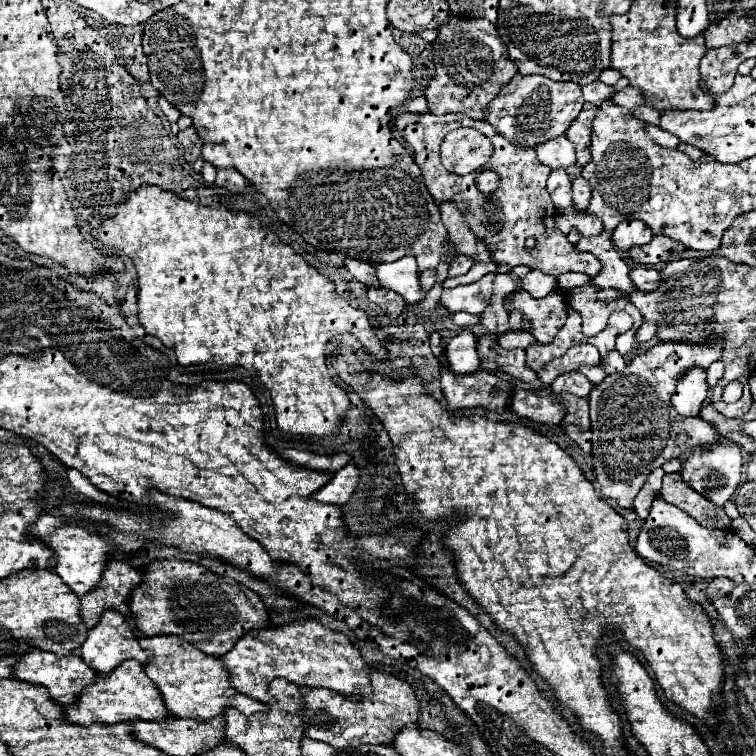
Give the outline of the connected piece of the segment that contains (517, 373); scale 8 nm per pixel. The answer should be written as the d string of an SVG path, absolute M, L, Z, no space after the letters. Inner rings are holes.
M481 336L477 352L479 352L479 358L481 358L481 368L483 370L487 370L487 372L497 372L497 370L505 372L505 374L513 376L515 380L527 382L533 390L545 388L545 384L541 384L537 380L537 374L527 366L525 350L521 350L521 348L517 348L517 350L503 350L489 336Z

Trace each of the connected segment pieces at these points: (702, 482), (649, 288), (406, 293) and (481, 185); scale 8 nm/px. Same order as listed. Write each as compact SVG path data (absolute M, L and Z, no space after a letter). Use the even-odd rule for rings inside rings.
M715 444L709 448L693 450L689 454L689 458L685 458L685 462L683 462L681 476L695 492L699 492L707 500L715 502L717 506L723 506L733 496L735 488L739 486L741 466L743 466L741 446L737 446L737 444Z
M637 266L631 270L631 280L635 282L637 290L643 290L643 292L653 292L659 288L659 282L661 282L661 274L653 268L643 268L643 266Z
M403 256L401 260L389 264L379 264L377 278L383 288L395 290L409 304L419 304L423 298L427 298L427 292L419 282L419 268L413 256Z
M489 170L479 172L479 176L475 180L477 180L477 188L483 194L491 194L495 188L499 188L499 178L493 172L489 172Z

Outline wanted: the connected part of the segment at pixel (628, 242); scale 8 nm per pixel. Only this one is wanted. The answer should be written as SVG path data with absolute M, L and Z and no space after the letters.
M629 220L629 222L621 222L615 230L613 230L613 244L617 250L629 250L631 246L639 246L639 244L649 244L649 240L653 238L651 228L641 222L641 220Z

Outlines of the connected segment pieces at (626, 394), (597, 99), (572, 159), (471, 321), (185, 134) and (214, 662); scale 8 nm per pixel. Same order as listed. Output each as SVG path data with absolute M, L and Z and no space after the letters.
M721 338L709 344L659 342L645 354L635 356L623 374L609 374L601 384L593 386L589 396L591 432L593 432L593 468L601 494L615 500L621 508L633 508L633 498L643 488L647 476L671 458L683 454L683 446L675 444L677 434L689 436L687 450L711 444L719 438L717 430L699 416L679 416L671 408L671 396L679 376L689 368L707 368L721 358Z
M591 82L589 86L583 86L581 88L583 90L583 98L585 98L585 102L591 102L591 104L595 104L595 106L599 106L603 100L605 100L605 96L609 98L609 94L611 94L611 88L607 86L607 84L603 84L603 82Z
M565 136L537 146L535 152L537 152L537 158L553 170L555 168L569 168L569 166L575 166L575 162L577 162L575 148Z
M459 312L459 314L451 314L451 320L453 320L457 326L461 326L461 328L467 328L467 326L481 324L481 314L479 314L479 316L471 316L471 314Z
M191 126L191 128L187 128L187 130L181 130L181 132L177 134L177 140L179 140L181 146L183 146L183 156L185 156L185 160L191 164L191 168L193 168L195 172L201 172L201 166L203 166L201 146L203 146L203 144L201 144L195 128Z
M143 636L143 638L139 638L139 642L141 642L141 648L153 652L153 658L145 666L145 672L157 684L159 692L163 694L165 706L171 712L171 716L195 718L201 722L209 722L215 716L223 714L225 708L235 708L241 714L265 712L263 702L253 700L251 696L245 696L231 686L231 682L229 682L231 674L221 664L219 658L203 654L187 640L177 638L177 636L151 636L151 638Z

